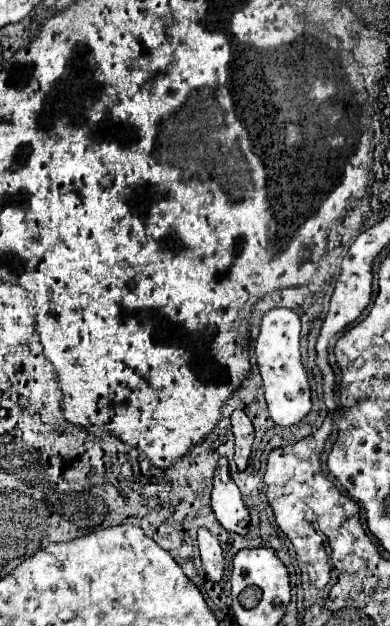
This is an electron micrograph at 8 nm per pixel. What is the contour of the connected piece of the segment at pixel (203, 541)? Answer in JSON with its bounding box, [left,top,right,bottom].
[198,528,224,582]

